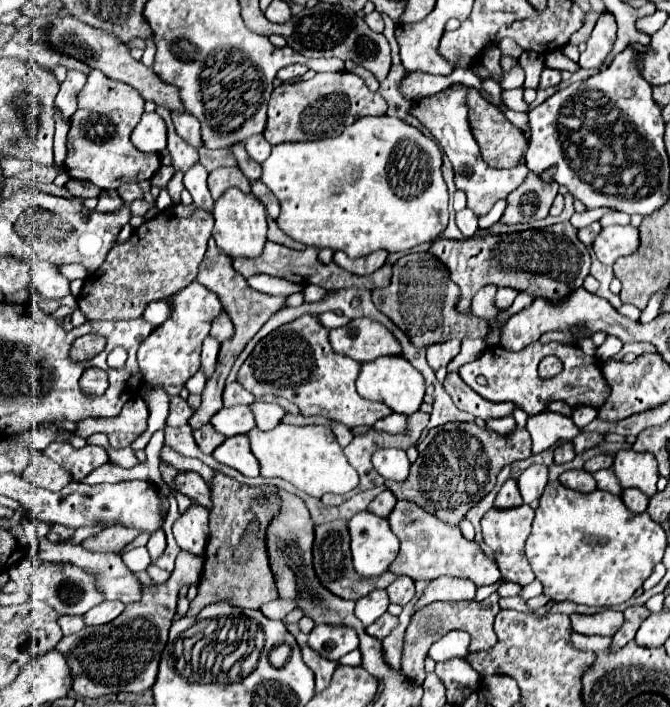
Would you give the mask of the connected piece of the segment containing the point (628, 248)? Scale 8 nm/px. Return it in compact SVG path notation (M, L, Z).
M607 226L601 230L601 234L593 242L595 256L599 262L613 266L613 262L621 256L635 254L639 250L639 230L629 226Z

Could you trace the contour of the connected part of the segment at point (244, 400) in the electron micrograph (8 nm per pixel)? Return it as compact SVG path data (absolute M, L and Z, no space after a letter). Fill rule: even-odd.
M233 382L233 384L227 384L225 386L225 392L223 392L223 404L229 408L229 406L237 406L237 404L251 404L255 398L239 384L239 382Z

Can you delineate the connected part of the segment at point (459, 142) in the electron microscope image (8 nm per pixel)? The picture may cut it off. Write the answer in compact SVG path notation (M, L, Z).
M455 84L443 92L439 92L433 98L427 98L423 102L419 102L411 114L415 118L419 118L419 122L437 138L439 146L443 148L443 152L447 154L447 158L453 164L455 170L455 184L459 190L467 192L467 208L471 208L477 216L487 214L493 204L501 198L507 198L529 174L527 166L521 162L519 166L513 166L509 170L497 170L491 168L483 162L481 154L479 154L479 146L471 134L469 128L469 120L467 120L467 104L465 104L465 88Z

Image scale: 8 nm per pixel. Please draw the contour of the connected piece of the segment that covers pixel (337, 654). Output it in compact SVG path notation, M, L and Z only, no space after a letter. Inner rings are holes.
M321 624L311 630L307 644L323 658L337 662L341 656L359 648L359 638L355 630Z

